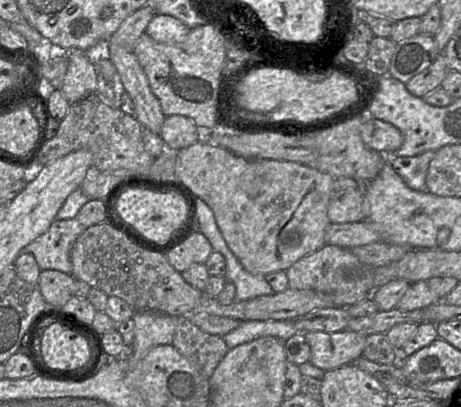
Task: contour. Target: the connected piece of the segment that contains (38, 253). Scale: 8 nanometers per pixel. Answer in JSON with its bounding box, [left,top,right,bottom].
[19,218,85,274]

